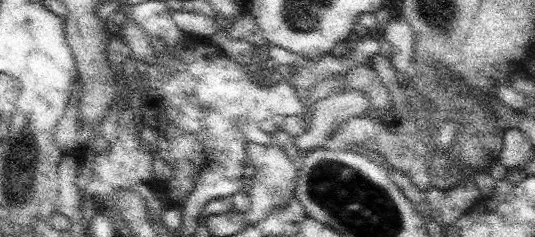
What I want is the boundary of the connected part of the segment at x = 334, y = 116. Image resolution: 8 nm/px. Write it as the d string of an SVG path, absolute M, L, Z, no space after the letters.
M362 91L332 93L316 101L314 126L292 142L296 148L308 152L318 146L329 146L330 138L351 116L361 116L371 105L371 98Z

